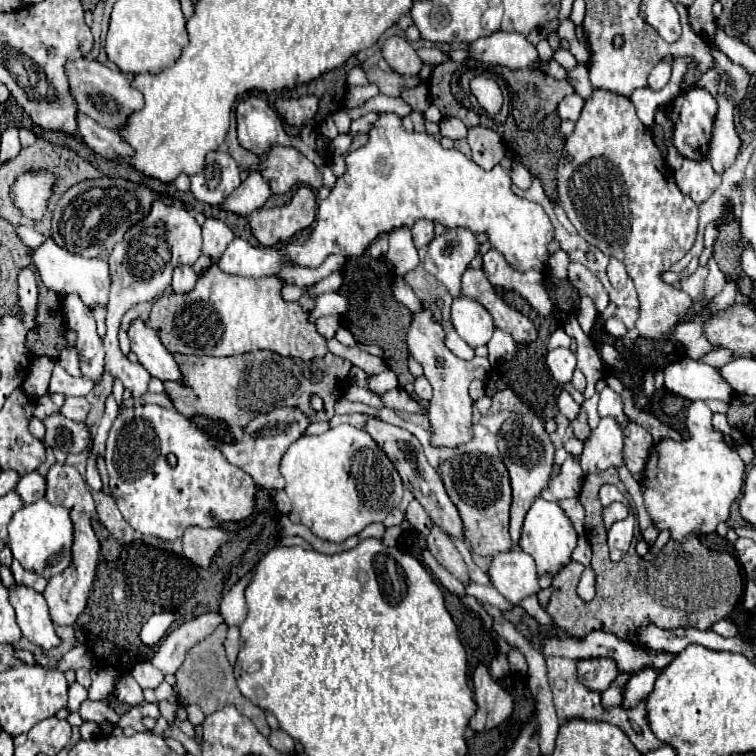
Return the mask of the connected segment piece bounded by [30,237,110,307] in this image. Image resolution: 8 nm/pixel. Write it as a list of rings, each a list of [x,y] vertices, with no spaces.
[[[50,237],[38,245],[38,247],[32,247],[30,249],[30,257],[32,257],[32,263],[42,279],[42,283],[56,291],[56,293],[78,293],[82,297],[82,301],[92,307],[94,303],[100,303],[100,305],[106,305],[108,303],[108,293],[110,293],[110,269],[108,269],[108,261],[106,259],[86,259],[86,257],[80,257],[76,253],[70,253],[62,247],[58,247]]]

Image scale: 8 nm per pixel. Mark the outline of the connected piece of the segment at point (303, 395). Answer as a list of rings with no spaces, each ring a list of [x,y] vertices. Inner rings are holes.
[[[252,351],[236,357],[194,357],[174,353],[174,359],[184,375],[184,383],[164,383],[168,397],[176,411],[184,417],[206,415],[210,419],[224,419],[234,427],[234,437],[242,439],[244,427],[260,413],[268,413],[276,407],[296,407],[308,419],[330,421],[334,415],[334,403],[348,385],[350,361],[328,353],[326,357],[302,361],[294,357],[282,357],[274,351]],[[312,395],[324,399],[324,411],[314,413],[308,399]]]

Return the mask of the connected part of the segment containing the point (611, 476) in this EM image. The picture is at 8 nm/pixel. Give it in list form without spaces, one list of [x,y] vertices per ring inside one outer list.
[[[616,467],[586,475],[580,491],[580,503],[586,509],[586,535],[592,545],[592,569],[596,571],[596,597],[590,603],[584,603],[576,595],[576,585],[584,567],[580,563],[568,563],[552,581],[554,591],[546,611],[554,619],[554,623],[564,633],[576,639],[582,639],[590,631],[598,629],[604,633],[614,633],[620,639],[636,645],[636,637],[632,631],[648,623],[654,623],[660,629],[710,629],[716,621],[726,619],[744,595],[740,565],[730,553],[710,551],[698,541],[698,537],[690,537],[682,545],[668,541],[658,553],[658,559],[644,561],[636,555],[636,543],[641,534],[636,523],[633,540],[622,561],[612,563],[608,559],[606,529],[602,523],[602,505],[598,499],[598,491],[602,485],[612,481],[620,481]]]

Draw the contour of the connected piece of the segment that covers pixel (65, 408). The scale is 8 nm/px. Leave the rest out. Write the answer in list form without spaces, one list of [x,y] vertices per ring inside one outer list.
[[[66,397],[66,403],[62,405],[60,413],[72,421],[86,421],[86,415],[90,411],[90,403],[86,401],[86,397]]]

